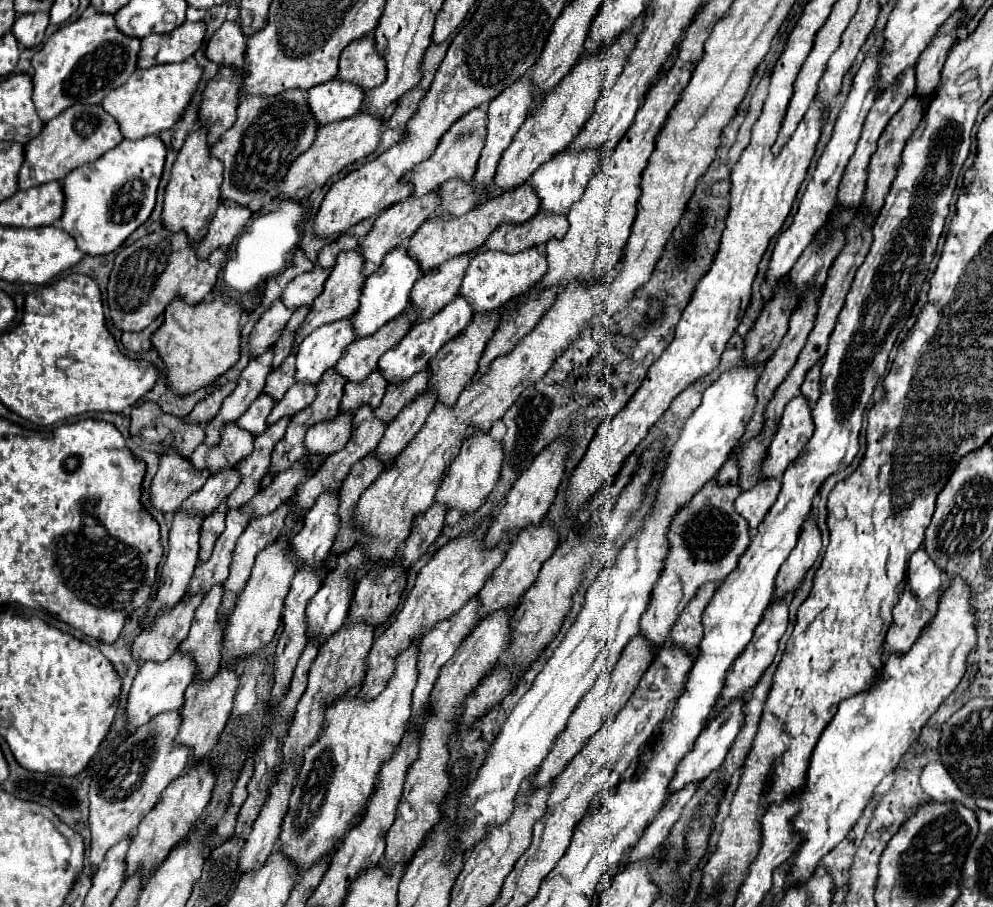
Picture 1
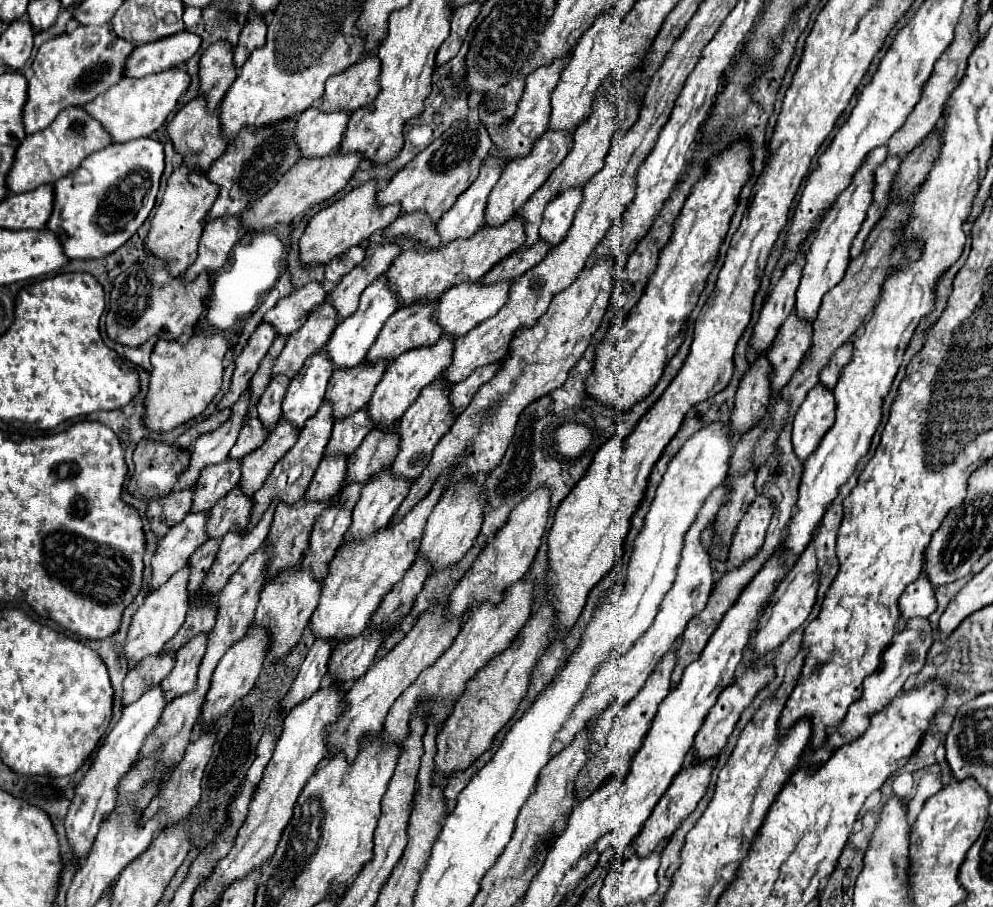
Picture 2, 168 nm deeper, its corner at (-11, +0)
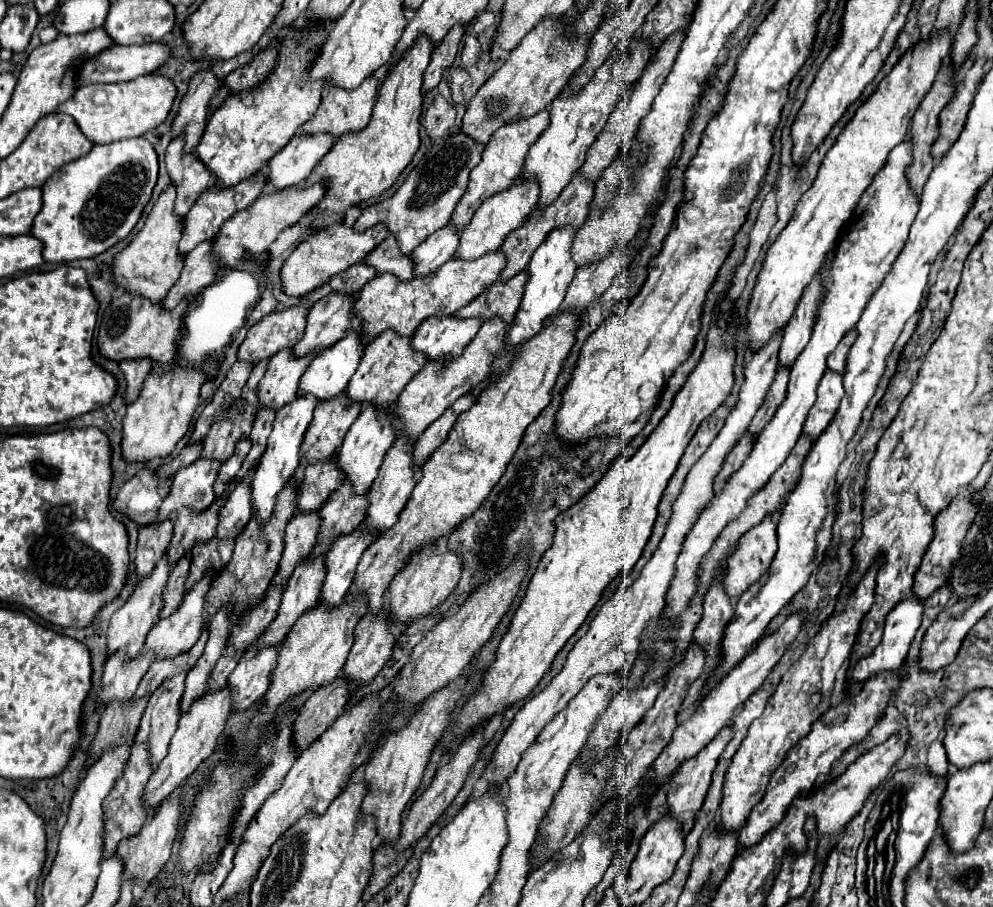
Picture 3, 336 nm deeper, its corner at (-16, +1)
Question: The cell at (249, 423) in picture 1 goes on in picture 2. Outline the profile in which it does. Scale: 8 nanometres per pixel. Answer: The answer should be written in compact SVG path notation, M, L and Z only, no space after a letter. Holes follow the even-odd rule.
M251 414L247 418L247 424L243 426L243 430L241 430L235 446L231 448L229 456L245 456L245 454L249 454L251 450L259 448L265 442L267 436L269 436L269 432L265 430L263 422L259 422L259 416Z

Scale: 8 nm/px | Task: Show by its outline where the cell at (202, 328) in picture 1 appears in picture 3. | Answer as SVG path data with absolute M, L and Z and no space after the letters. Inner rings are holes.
M176 367L172 373L164 375L152 371L144 381L138 399L128 405L122 419L122 459L126 463L148 463L152 459L168 457L190 427L190 419L200 403L198 391L204 381L206 377L198 369Z

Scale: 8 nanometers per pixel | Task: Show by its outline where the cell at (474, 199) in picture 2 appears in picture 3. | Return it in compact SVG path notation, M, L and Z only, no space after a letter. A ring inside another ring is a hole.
M446 225L444 229L432 233L428 241L422 241L410 255L414 265L414 277L428 277L446 261L450 261L458 245L458 235L460 229Z

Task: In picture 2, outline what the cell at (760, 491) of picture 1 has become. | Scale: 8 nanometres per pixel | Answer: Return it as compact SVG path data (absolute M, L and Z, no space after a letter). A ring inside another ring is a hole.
M757 496L751 506L747 508L747 514L741 518L735 536L733 536L733 544L729 548L729 562L733 566L741 566L747 558L753 558L757 554L757 550L761 548L763 540L765 540L765 532L771 520L771 500Z

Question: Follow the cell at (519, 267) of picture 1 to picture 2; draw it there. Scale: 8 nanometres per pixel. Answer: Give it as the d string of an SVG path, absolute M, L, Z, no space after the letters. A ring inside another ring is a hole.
M463 282L463 286L453 286L451 290L443 292L443 298L439 298L439 308L435 312L435 318L443 326L445 334L463 336L507 304L511 284L513 282L495 282L495 286L479 286L479 282L471 282L471 286L467 286L467 282Z

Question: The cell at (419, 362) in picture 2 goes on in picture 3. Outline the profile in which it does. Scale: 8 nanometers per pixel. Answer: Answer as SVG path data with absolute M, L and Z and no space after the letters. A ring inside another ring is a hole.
M364 405L358 419L352 423L352 427L348 429L346 437L344 437L344 443L340 447L340 451L336 453L336 461L338 461L338 467L340 471L344 473L346 481L352 485L352 491L356 495L362 495L366 493L370 487L372 487L372 481L376 479L378 475L378 467L382 465L382 459L386 455L386 451L392 447L394 439L396 439L396 431L394 427L390 425L390 415L392 409L388 409L380 419L378 419L378 413L376 409L372 409L372 405Z

